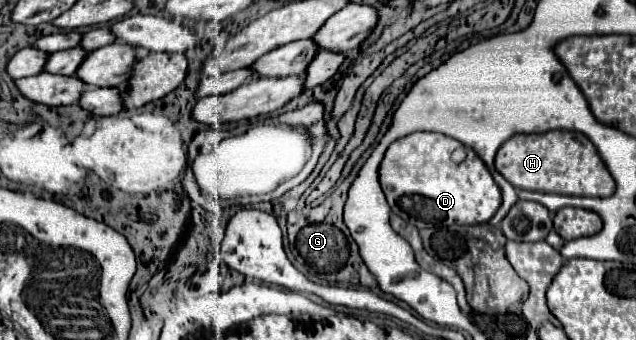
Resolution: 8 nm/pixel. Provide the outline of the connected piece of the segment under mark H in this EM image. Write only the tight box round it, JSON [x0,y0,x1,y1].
[495,131,615,197]

